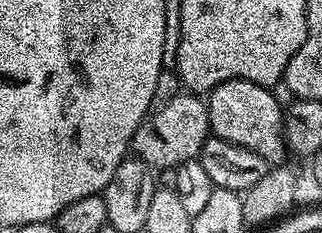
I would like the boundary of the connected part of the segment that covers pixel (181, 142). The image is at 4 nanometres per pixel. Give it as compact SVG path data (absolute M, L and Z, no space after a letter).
M183 94L166 100L161 107L159 104L141 126L138 134L132 138L131 150L138 153L139 158L153 169L175 168L187 159L197 158L202 145L210 137L207 102L199 94Z

